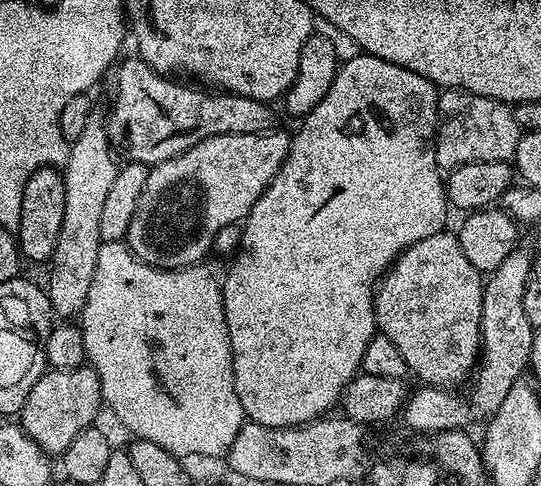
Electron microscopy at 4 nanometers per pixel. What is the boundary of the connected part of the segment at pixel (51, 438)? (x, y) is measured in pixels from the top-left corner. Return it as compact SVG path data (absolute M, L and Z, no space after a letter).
M81 366L70 371L47 370L32 386L32 394L28 394L28 402L24 402L20 413L22 428L31 438L40 445L47 454L61 454L65 448L72 446L72 438L80 434L80 430L91 427L98 416L98 407L103 407L102 383L98 371L89 366Z

